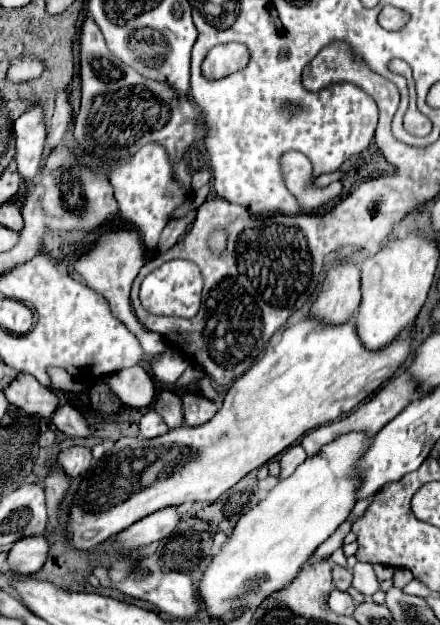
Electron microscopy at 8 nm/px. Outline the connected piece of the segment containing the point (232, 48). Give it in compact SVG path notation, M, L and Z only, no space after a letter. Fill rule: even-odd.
M220 44L214 46L204 62L202 62L202 74L208 80L220 80L227 75L244 69L250 59L248 48L244 44Z

